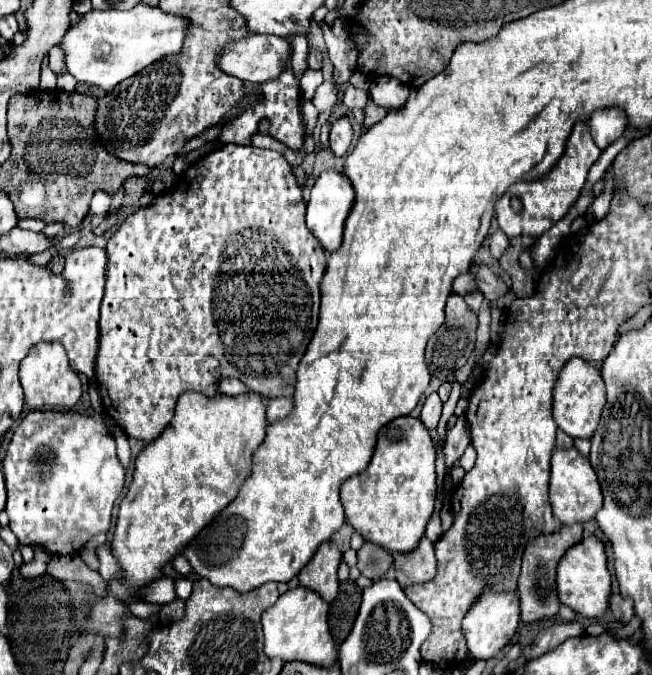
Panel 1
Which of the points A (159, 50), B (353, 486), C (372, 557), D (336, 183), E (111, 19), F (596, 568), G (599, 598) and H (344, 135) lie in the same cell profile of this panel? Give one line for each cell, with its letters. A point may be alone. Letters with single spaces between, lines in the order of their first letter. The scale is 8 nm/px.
A E
B
C
D
F G
H

